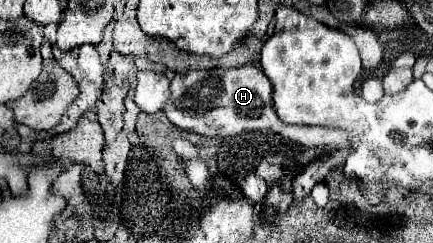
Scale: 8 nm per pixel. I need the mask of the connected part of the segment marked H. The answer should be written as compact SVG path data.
M244 65L240 69L206 69L176 73L170 85L170 99L164 107L164 113L172 125L186 131L196 131L206 137L230 137L242 131L268 129L280 133L290 141L298 141L304 147L348 147L344 131L306 125L284 125L274 113L272 85L262 73L262 69L258 69L256 65Z

